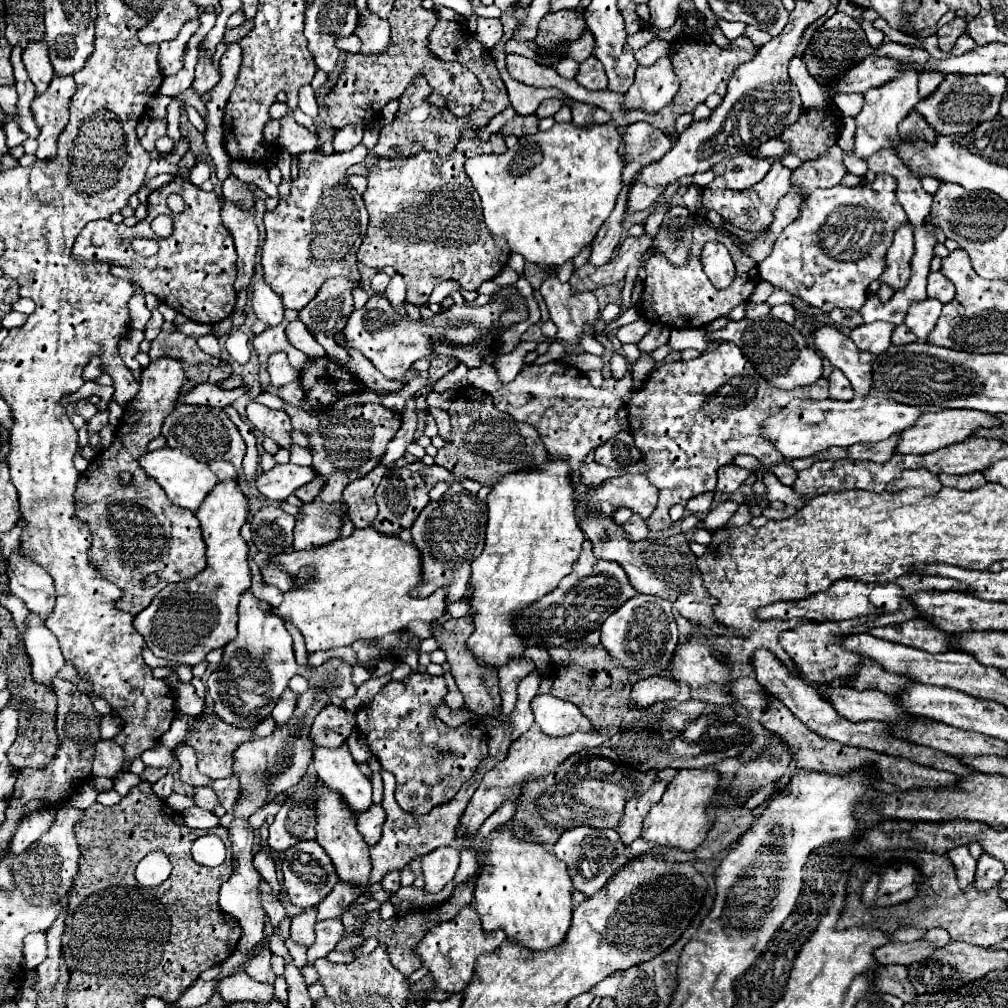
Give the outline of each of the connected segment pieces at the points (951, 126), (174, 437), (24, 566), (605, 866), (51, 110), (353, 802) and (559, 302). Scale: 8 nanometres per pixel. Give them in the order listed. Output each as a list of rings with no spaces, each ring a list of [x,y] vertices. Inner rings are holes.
[[[1002,73],[986,75],[946,75],[944,83],[928,97],[916,105],[916,111],[922,113],[928,125],[936,133],[968,133],[984,121],[990,121],[998,115],[1002,95],[1006,91],[1006,77]]]
[[[178,403],[174,411],[164,419],[162,435],[166,437],[168,447],[180,449],[184,455],[192,455],[194,459],[202,463],[208,463],[212,459],[226,459],[238,471],[242,469],[242,459],[246,455],[246,443],[240,431],[236,429],[236,425],[230,421],[230,417],[222,409]]]
[[[18,553],[8,557],[8,575],[12,593],[20,597],[30,611],[36,611],[42,619],[46,619],[54,607],[52,577]]]
[[[586,825],[564,831],[554,845],[554,853],[558,859],[566,863],[574,887],[586,897],[598,893],[606,885],[606,881],[614,875],[614,871],[628,861],[628,857],[624,855],[626,847],[624,843],[620,843],[620,837],[614,829],[592,829]]]
[[[54,75],[48,89],[42,95],[36,95],[32,103],[32,111],[38,127],[42,129],[38,135],[38,159],[54,159],[56,157],[56,141],[68,123],[70,99],[76,91],[76,81],[72,75]]]
[[[346,745],[336,749],[316,747],[314,767],[318,777],[330,789],[336,789],[354,813],[362,813],[372,805],[372,783],[360,773]]]
[[[556,275],[544,279],[540,293],[548,305],[550,319],[558,327],[556,337],[578,343],[584,323],[598,321],[598,301],[594,293],[572,293],[570,283],[560,283]]]

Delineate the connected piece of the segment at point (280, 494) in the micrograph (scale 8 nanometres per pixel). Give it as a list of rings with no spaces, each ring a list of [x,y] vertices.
[[[286,463],[286,465],[276,465],[268,473],[262,473],[256,479],[256,487],[264,497],[284,501],[298,487],[306,485],[314,477],[316,477],[316,471],[312,467],[298,467],[298,465]]]

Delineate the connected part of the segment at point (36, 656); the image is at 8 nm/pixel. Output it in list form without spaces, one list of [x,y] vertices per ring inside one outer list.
[[[28,613],[24,645],[28,655],[32,655],[32,677],[38,683],[50,687],[52,677],[56,677],[56,673],[64,667],[66,661],[60,651],[58,639],[36,613]]]

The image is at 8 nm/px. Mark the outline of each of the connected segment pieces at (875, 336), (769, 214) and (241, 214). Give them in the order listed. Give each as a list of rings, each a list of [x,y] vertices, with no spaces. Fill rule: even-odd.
[[[884,321],[864,323],[864,325],[856,327],[856,329],[852,329],[850,339],[856,343],[858,349],[880,355],[890,347],[892,331],[894,331],[892,323],[884,323]]]
[[[778,159],[772,163],[772,169],[768,171],[768,175],[756,183],[756,187],[748,187],[744,191],[732,191],[728,189],[722,177],[716,177],[710,185],[706,185],[702,189],[702,211],[696,215],[696,223],[702,225],[706,219],[706,211],[718,211],[724,221],[728,221],[730,225],[742,229],[742,231],[750,231],[750,233],[758,233],[758,231],[766,231],[774,219],[774,209],[776,203],[780,201],[780,197],[784,197],[790,189],[790,175],[792,171],[786,169]]]
[[[224,201],[220,211],[224,227],[228,227],[234,247],[238,253],[238,277],[234,281],[236,291],[244,291],[250,287],[254,275],[254,257],[258,247],[258,227],[254,221],[254,207],[240,209],[238,205]]]

